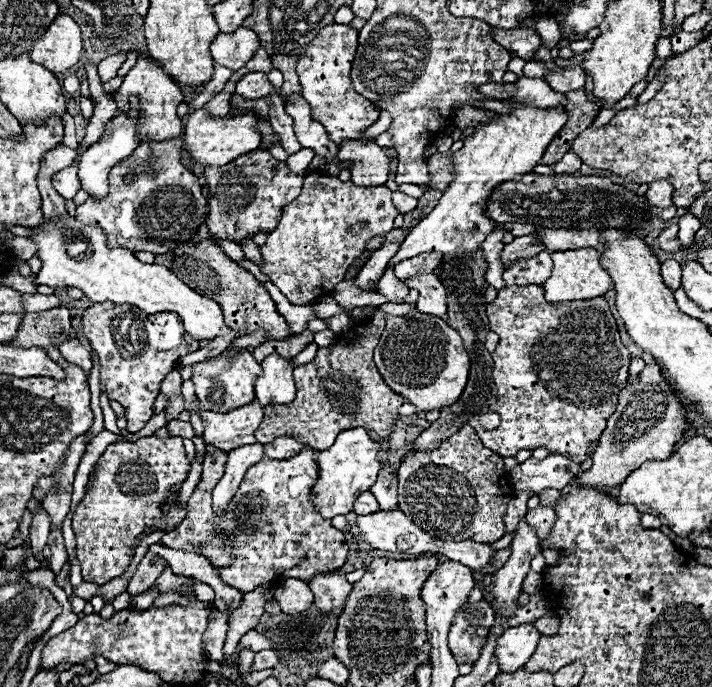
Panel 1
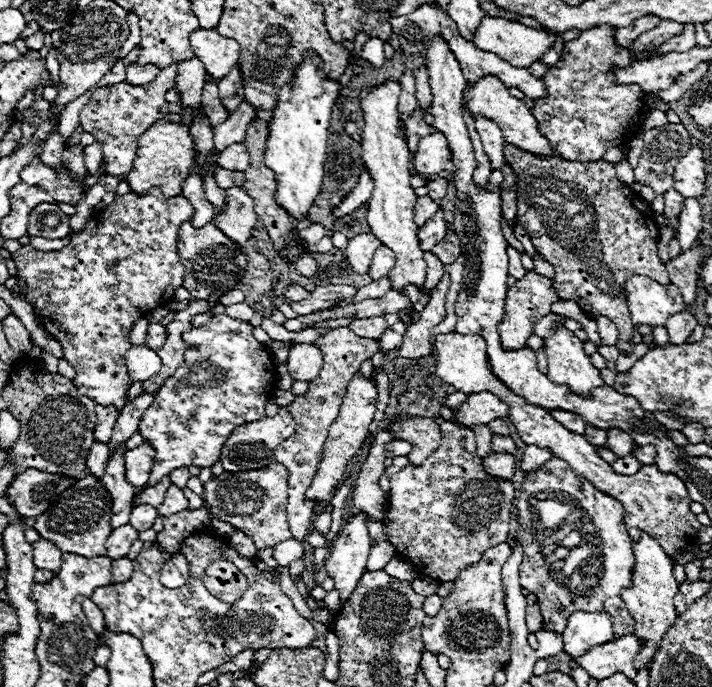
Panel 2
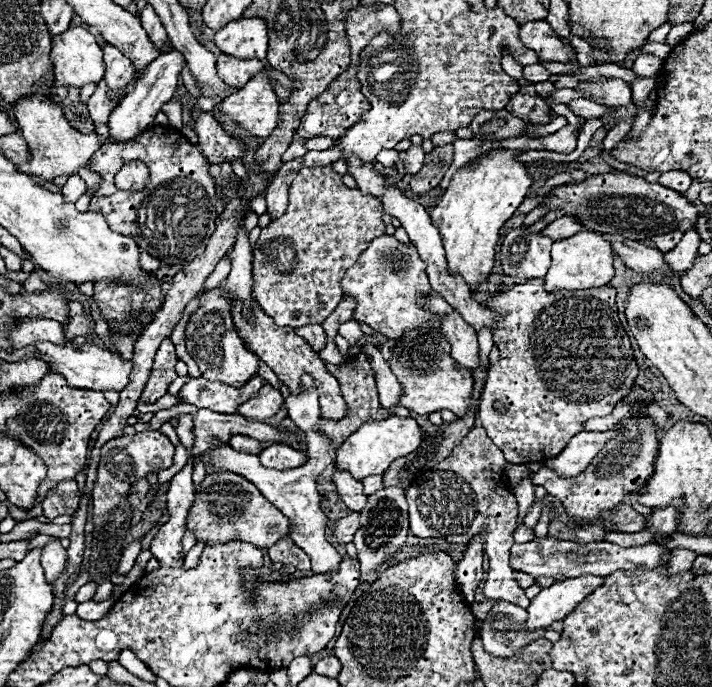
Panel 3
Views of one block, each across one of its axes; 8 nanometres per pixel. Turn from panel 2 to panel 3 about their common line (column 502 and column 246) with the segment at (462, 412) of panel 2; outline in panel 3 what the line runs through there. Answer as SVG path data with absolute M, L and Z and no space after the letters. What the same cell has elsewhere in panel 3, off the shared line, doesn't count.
M264 384L260 390L260 398L250 398L248 402L244 402L238 408L238 412L252 420L264 420L264 418L274 416L280 410L282 402L284 402L284 398L282 398L280 390L272 388L270 384Z

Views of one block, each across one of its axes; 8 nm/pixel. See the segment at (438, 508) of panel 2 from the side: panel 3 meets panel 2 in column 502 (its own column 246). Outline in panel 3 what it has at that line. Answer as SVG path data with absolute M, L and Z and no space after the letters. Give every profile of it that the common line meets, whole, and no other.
M234 472L206 474L202 490L196 492L196 502L190 510L190 530L194 530L198 540L206 544L218 542L250 542L258 548L268 548L282 536L288 536L288 518L274 508L254 484Z

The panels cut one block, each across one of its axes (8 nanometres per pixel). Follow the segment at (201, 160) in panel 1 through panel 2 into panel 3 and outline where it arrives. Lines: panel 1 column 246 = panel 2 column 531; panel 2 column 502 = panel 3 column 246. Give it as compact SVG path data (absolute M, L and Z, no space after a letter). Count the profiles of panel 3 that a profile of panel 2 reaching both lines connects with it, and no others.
M264 72L256 74L240 92L224 98L218 106L220 116L230 116L246 134L266 140L276 128L278 98Z

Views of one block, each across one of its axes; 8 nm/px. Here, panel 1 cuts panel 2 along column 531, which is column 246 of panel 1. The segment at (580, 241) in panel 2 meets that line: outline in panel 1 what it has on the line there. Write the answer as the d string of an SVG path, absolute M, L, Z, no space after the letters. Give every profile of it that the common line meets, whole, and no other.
M254 150L224 166L206 168L204 176L212 194L206 216L210 234L232 242L242 242L260 230L272 232L278 226L282 208L298 198L304 174L292 174L286 162L272 158L268 150Z

